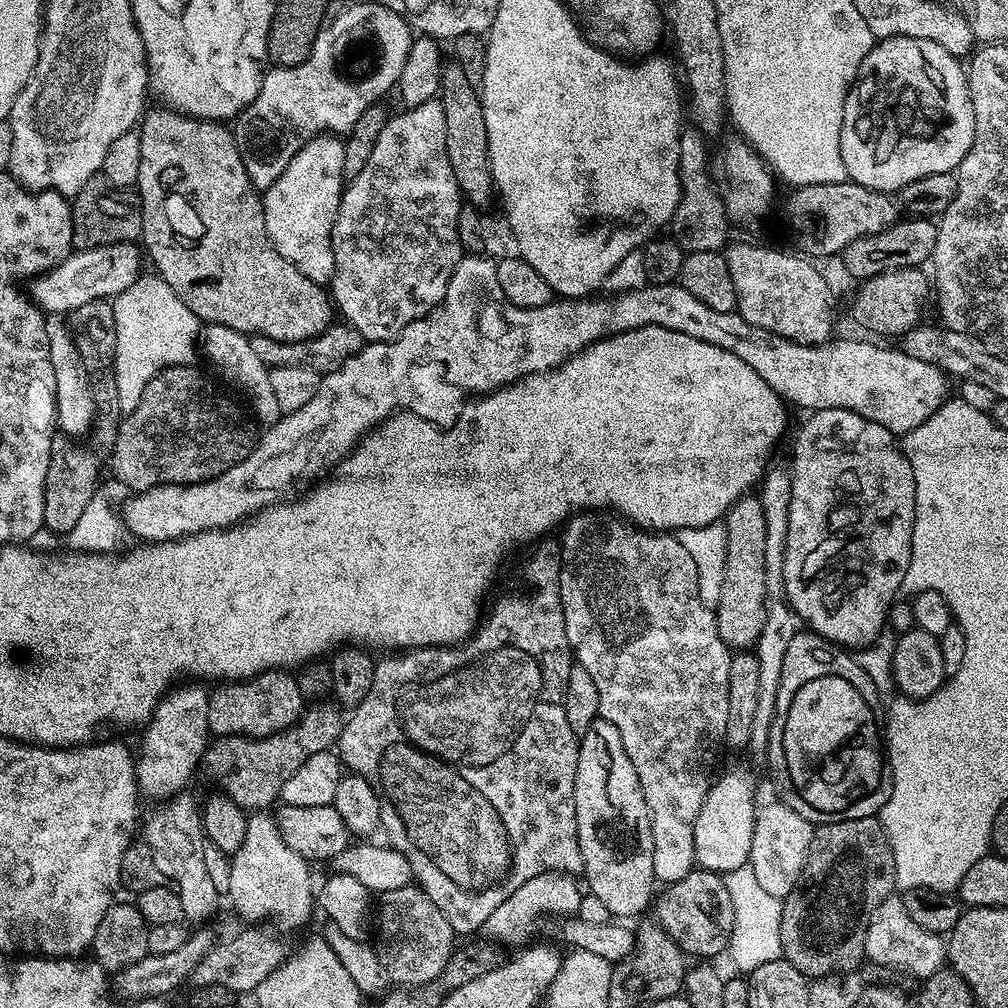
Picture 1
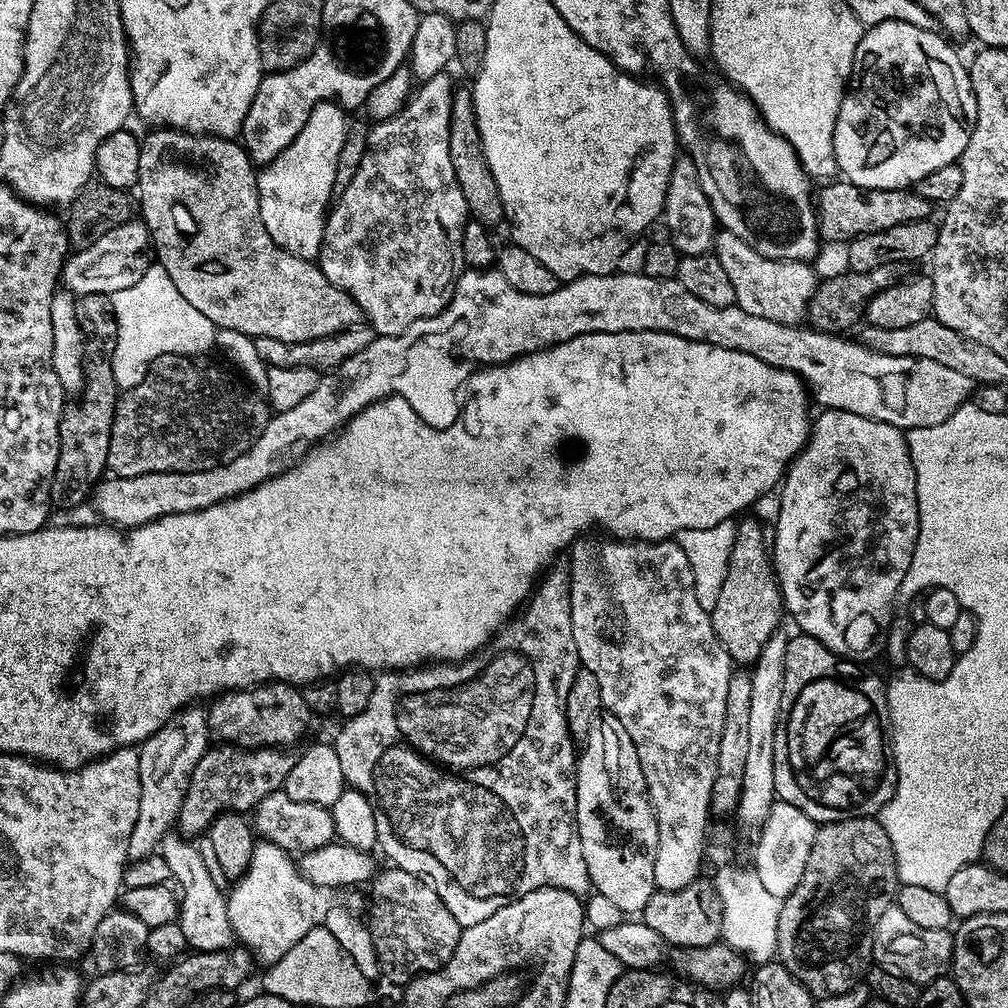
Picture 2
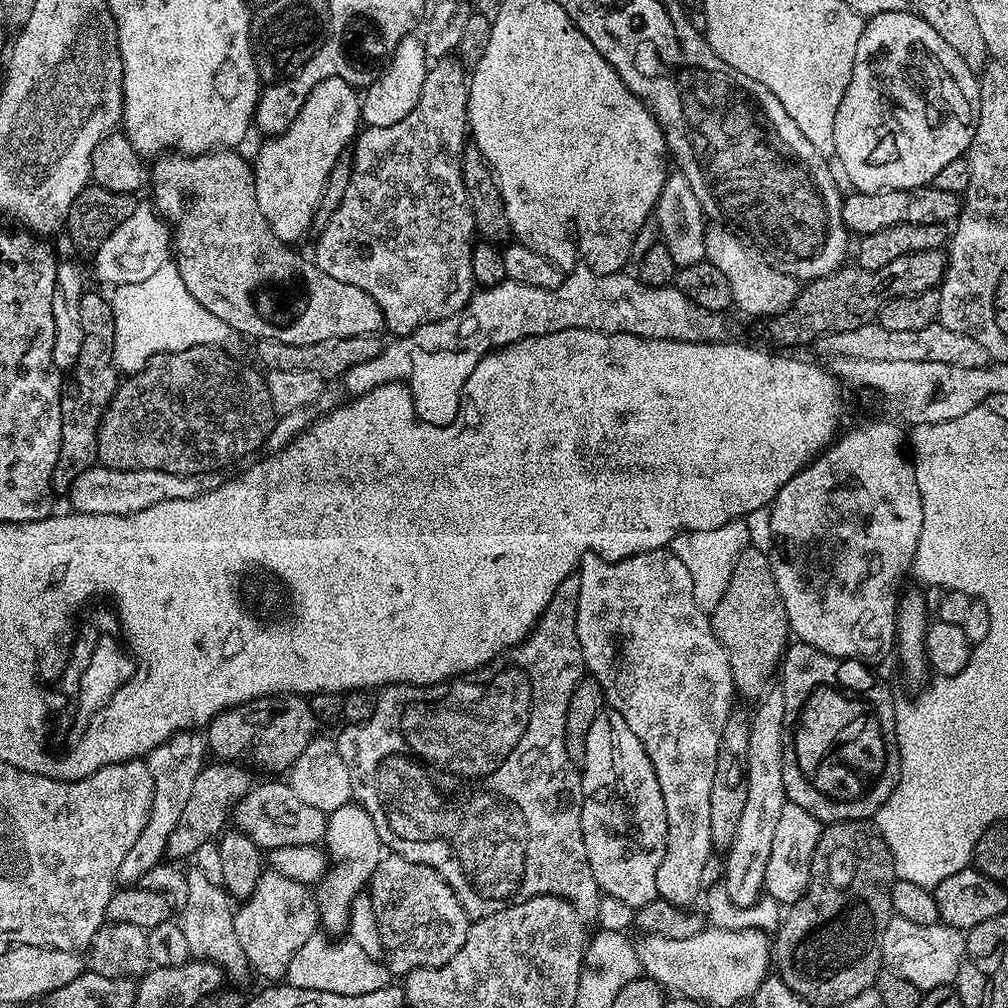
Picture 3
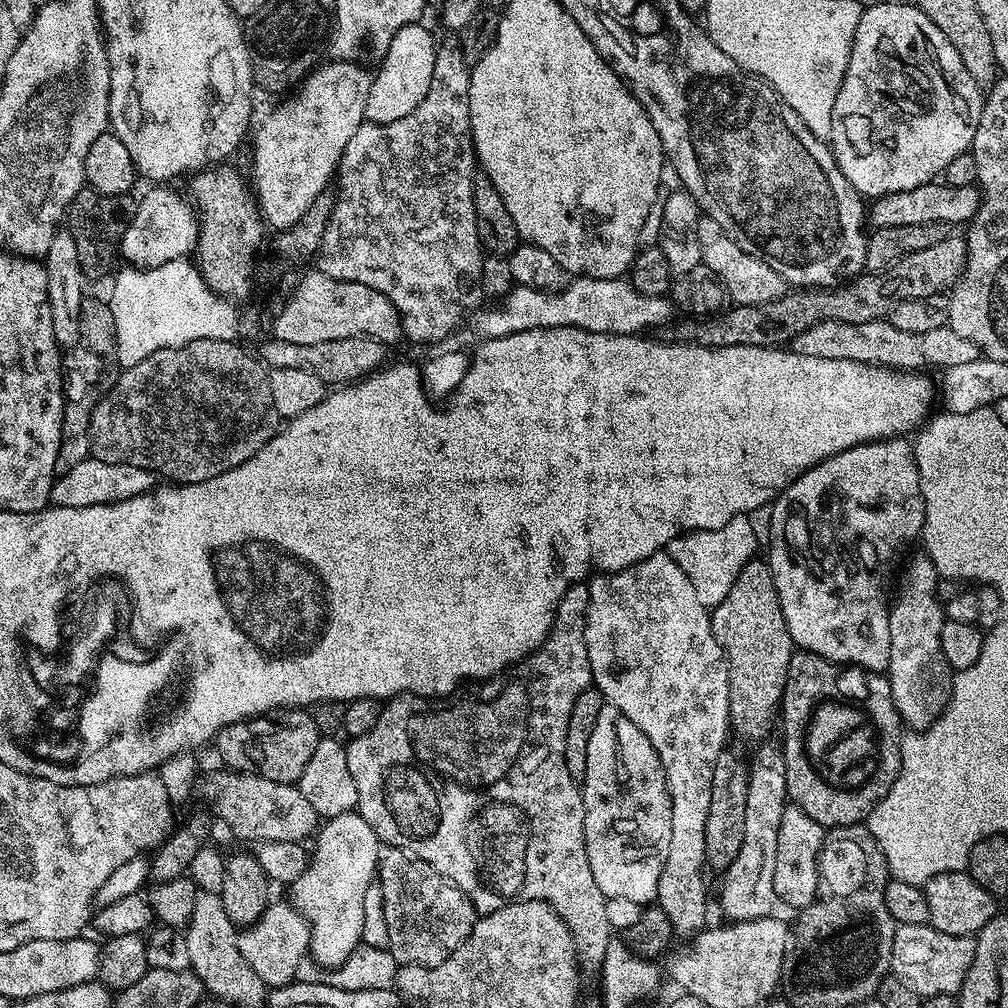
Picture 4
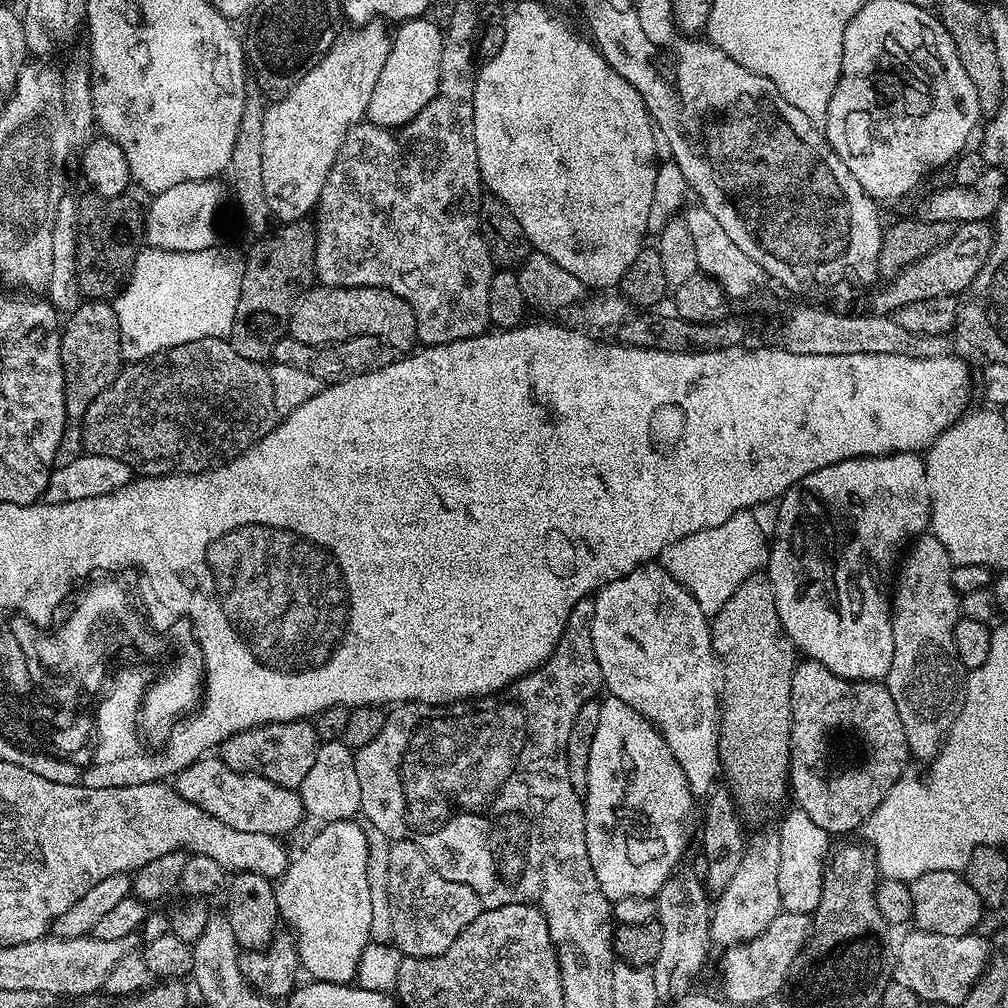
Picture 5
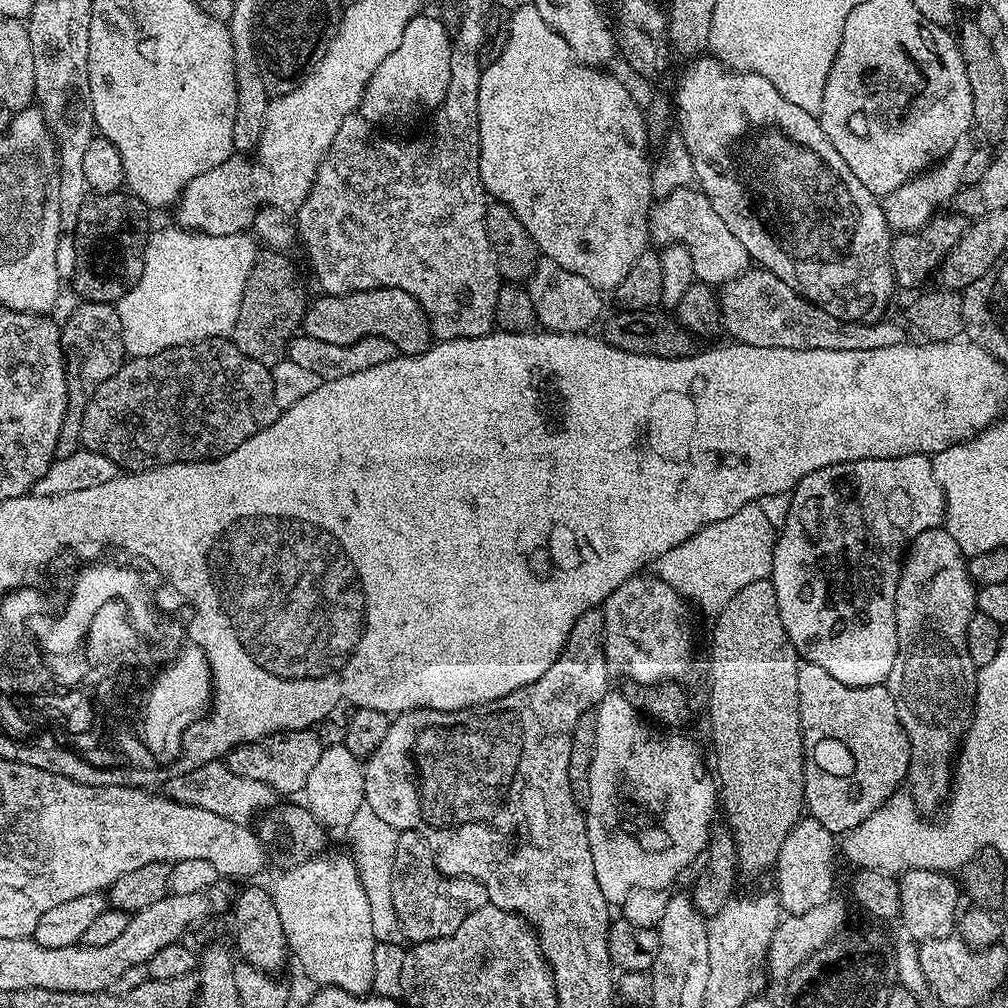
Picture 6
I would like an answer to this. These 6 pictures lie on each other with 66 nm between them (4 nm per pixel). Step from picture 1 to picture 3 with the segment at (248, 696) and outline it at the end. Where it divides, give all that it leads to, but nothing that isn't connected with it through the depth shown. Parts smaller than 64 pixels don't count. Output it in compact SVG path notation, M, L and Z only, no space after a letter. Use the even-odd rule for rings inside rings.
M285 694L270 696L255 701L254 706L241 706L239 708L226 708L217 714L206 726L206 748L212 752L217 761L242 764L249 770L261 768L264 772L287 773L298 762L306 746L318 735L318 725L312 713L311 703L299 694Z

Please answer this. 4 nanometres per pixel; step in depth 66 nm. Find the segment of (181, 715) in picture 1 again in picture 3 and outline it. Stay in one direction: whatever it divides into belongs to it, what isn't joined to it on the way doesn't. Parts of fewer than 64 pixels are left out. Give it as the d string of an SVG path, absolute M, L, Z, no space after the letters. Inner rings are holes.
M196 730L174 734L166 743L148 753L146 763L150 778L154 778L154 798L146 826L142 834L138 834L138 842L130 846L116 875L117 881L124 886L139 885L140 880L165 859L170 834L174 834L174 826L178 826L178 818L182 818L182 809L190 798L194 778L198 778L206 763L205 737Z

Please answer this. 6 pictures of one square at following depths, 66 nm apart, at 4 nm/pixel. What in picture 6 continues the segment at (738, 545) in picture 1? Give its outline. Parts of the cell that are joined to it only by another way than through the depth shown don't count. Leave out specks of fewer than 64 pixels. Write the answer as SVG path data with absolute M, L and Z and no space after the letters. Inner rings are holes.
M771 579L750 582L726 602L726 606L715 617L712 628L712 689L708 692L708 700L712 705L708 708L708 728L712 731L712 752L716 755L715 779L718 781L718 804L725 816L726 827L732 833L736 849L738 850L739 871L749 872L756 876L759 872L771 873L776 866L778 850L782 850L782 842L786 842L786 834L794 830L796 823L802 819L806 812L804 802L804 735L800 729L800 715L798 714L798 670L802 663L796 655L796 648L786 634L786 626L782 626L782 618L778 610L778 598Z

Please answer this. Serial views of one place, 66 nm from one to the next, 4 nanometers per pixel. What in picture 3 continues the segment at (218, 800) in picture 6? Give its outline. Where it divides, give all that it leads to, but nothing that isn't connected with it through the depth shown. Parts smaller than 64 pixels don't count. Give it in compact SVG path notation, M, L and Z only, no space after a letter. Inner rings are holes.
M287 782L257 783L236 803L234 824L239 831L246 833L261 850L271 850L282 846L320 844L328 828L328 817L322 810L314 810L314 806L302 802L302 798L294 794L292 785Z

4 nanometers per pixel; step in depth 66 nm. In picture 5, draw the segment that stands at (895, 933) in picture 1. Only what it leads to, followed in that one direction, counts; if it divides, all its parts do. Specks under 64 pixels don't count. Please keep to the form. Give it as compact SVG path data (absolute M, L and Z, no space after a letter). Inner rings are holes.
M912 930L901 944L899 941L895 949L894 968L898 980L914 990L914 994L920 996L922 1001L933 1000L936 1004L958 1006L967 998L968 991L976 985L976 979L988 967L994 951L989 941L988 944L980 934L947 936Z

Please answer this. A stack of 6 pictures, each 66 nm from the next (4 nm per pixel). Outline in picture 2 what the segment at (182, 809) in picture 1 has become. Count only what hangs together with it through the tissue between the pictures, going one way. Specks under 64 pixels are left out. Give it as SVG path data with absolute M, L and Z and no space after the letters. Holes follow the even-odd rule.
M169 834L160 843L158 854L166 860L175 887L179 892L180 915L178 922L186 934L189 949L198 952L226 952L233 947L234 933L230 926L228 898L225 889L206 870L199 847L189 837Z

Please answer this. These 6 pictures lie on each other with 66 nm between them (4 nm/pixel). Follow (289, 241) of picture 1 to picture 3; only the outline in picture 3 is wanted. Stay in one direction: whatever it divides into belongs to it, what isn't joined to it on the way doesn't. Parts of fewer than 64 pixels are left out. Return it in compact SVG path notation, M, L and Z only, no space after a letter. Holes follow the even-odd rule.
M335 76L326 78L314 86L306 98L298 118L285 132L271 137L272 156L284 163L284 185L276 184L272 188L272 200L280 204L284 200L284 228L288 232L297 232L304 236L312 228L312 217L322 198L326 178L334 170L334 162L355 141L361 127L361 93L350 82Z

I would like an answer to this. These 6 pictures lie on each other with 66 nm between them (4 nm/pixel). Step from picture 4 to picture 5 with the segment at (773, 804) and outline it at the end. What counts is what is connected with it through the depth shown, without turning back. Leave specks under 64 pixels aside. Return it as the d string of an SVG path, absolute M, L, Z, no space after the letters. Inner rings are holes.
M779 831L760 832L749 839L742 858L742 866L730 878L730 886L722 890L714 900L712 910L712 939L713 945L721 944L721 949L733 948L736 944L744 944L753 940L774 918L779 916L782 909L778 894L778 846L780 845Z

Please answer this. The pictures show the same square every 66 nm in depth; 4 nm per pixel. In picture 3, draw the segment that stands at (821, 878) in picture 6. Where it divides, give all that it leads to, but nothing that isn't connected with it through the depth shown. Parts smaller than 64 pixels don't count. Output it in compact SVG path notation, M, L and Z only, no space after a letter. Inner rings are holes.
M784 803L782 814L778 818L778 827L774 829L770 858L766 861L764 892L767 899L774 900L781 906L791 906L803 898L812 877L812 859L821 831L821 821L816 820L810 810L802 810L802 806L797 804Z

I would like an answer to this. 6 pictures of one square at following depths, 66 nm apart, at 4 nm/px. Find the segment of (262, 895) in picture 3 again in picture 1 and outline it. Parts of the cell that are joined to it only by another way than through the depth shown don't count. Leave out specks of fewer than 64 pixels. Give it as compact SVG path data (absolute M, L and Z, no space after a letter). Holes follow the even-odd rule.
M256 810L249 815L246 826L246 838L242 846L231 853L232 869L230 870L230 890L226 893L227 899L232 899L236 912L244 922L268 922L273 920L275 927L281 933L288 932L291 928L300 928L312 916L314 912L314 884L312 888L312 872L309 861L302 859L286 842L282 840L282 834L276 825L275 815L264 810Z

